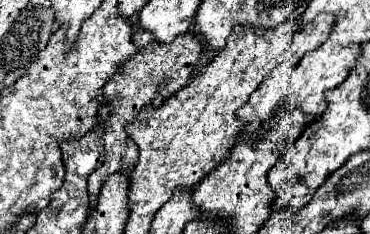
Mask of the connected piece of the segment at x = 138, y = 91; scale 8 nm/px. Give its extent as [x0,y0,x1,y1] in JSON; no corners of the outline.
[88,31,204,211]

